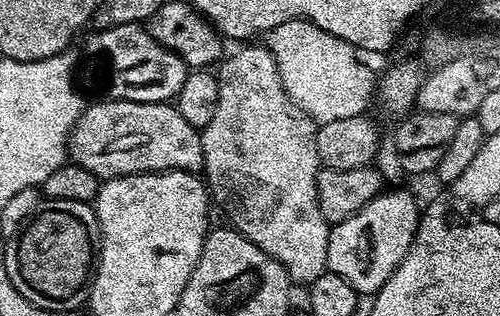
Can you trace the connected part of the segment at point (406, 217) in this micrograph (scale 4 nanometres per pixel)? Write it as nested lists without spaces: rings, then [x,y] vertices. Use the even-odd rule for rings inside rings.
[[[384,190],[378,196],[374,196],[369,203],[361,206],[349,218],[345,218],[340,224],[330,225],[329,250],[327,251],[327,266],[330,272],[345,278],[349,286],[360,294],[374,294],[389,282],[393,270],[401,266],[405,254],[413,246],[413,238],[419,229],[419,218],[421,215],[421,204],[418,204],[407,192],[390,192]]]

